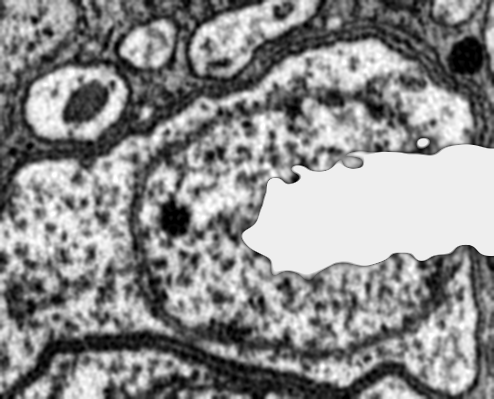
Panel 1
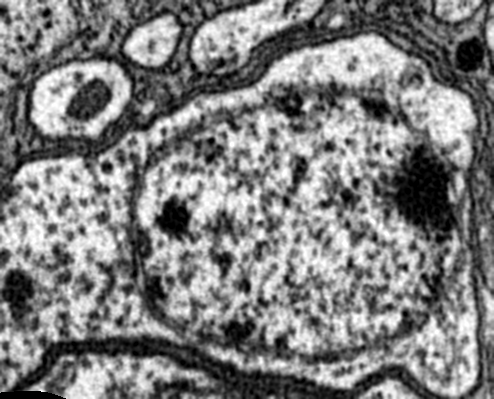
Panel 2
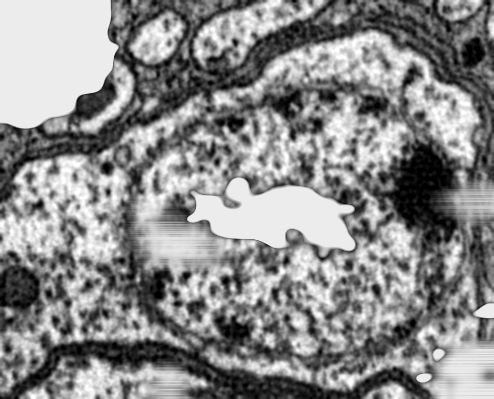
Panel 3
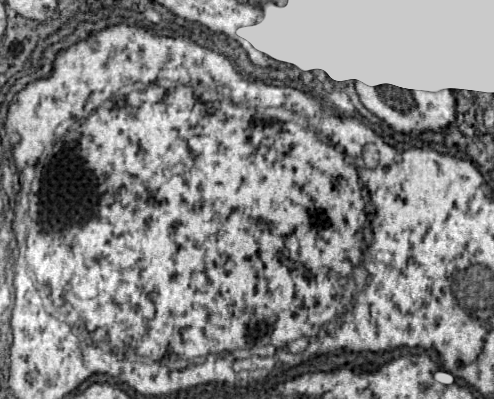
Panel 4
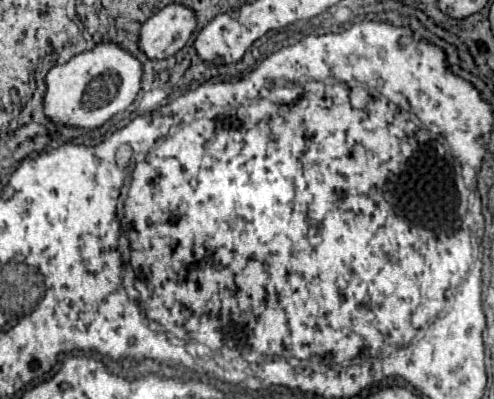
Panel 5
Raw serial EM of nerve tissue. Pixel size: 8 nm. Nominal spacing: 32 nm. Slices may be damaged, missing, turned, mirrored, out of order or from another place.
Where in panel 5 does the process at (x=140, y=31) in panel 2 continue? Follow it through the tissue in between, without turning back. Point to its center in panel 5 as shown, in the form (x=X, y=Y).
(x=165, y=33)

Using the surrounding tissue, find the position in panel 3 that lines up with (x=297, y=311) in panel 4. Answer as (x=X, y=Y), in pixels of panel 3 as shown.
(x=196, y=311)

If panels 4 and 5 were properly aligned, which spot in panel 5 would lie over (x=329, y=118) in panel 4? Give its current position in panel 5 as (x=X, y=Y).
(x=164, y=118)

